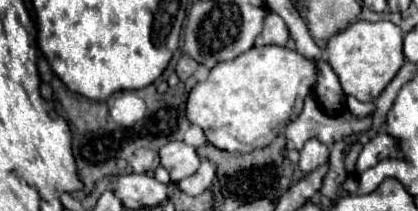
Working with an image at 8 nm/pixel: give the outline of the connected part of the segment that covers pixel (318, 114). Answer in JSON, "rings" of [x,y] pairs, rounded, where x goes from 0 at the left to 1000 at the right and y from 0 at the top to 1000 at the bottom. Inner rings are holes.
{"rings":[[[734,455],[720,550],[701,569],[682,616],[687,711],[720,711],[739,654],[758,654],[773,682],[792,692],[806,664],[873,626],[883,607],[888,607],[888,550],[844,559],[835,531],[816,550],[787,550],[768,531],[768,512],[744,455]]]}

